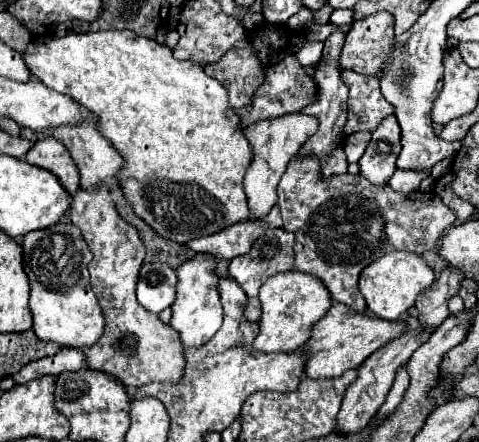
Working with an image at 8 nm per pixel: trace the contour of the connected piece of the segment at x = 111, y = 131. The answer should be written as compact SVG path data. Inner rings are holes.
M131 30L67 34L67 36L61 36L61 38L57 38L57 36L47 38L47 42L43 42L43 40L39 40L37 44L31 42L29 48L23 54L23 60L25 60L27 68L29 68L29 72L33 72L33 76L37 76L45 86L49 86L49 88L53 88L53 90L73 98L77 104L81 104L83 108L87 108L89 112L93 112L97 116L97 124L99 124L101 136L105 136L115 146L115 150L121 154L121 158L123 158L123 168L119 170L119 186L123 190L125 200L129 202L133 212L145 224L149 224L161 238L185 244L185 242L189 242L193 238L221 232L221 230L229 228L231 224L245 222L249 218L249 208L247 208L247 200L245 200L245 192L243 192L241 182L243 182L245 170L251 164L251 160L249 160L251 158L251 144L247 142L243 132L237 128L239 126L239 116L229 108L227 90L221 84L217 84L217 80L209 78L203 72L203 66L197 66L191 60L175 60L173 52L167 46L157 44L153 40L147 40L143 36L137 36Z

